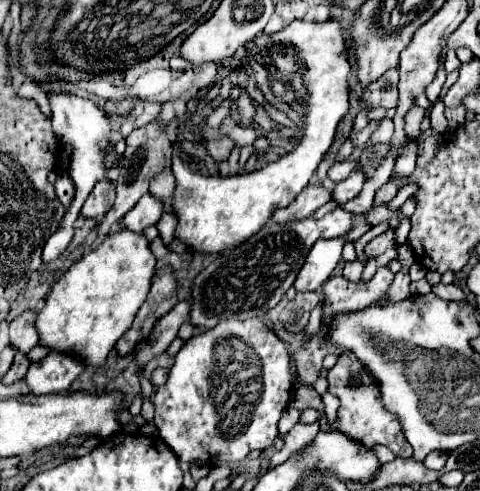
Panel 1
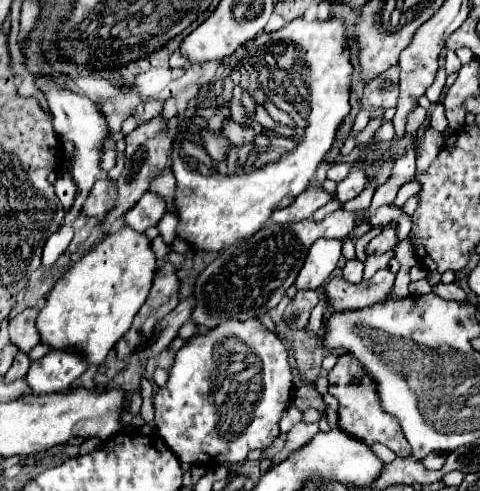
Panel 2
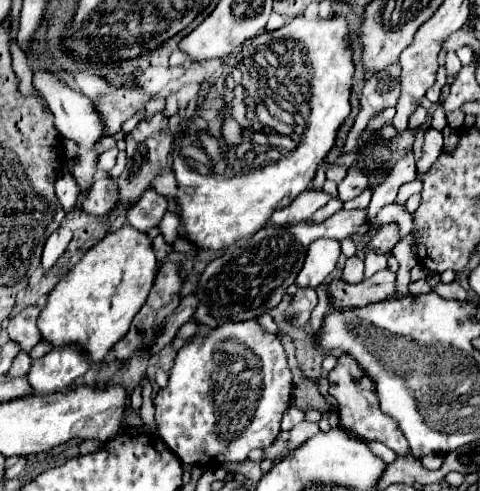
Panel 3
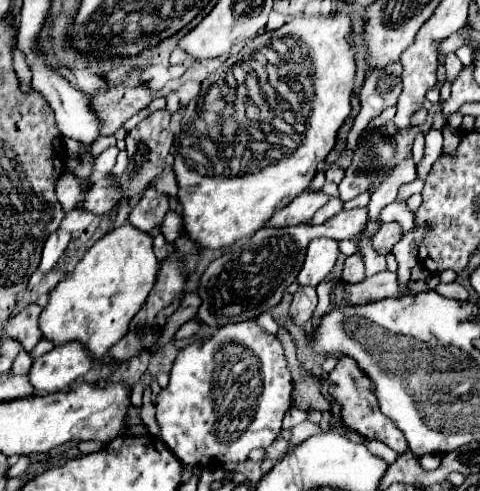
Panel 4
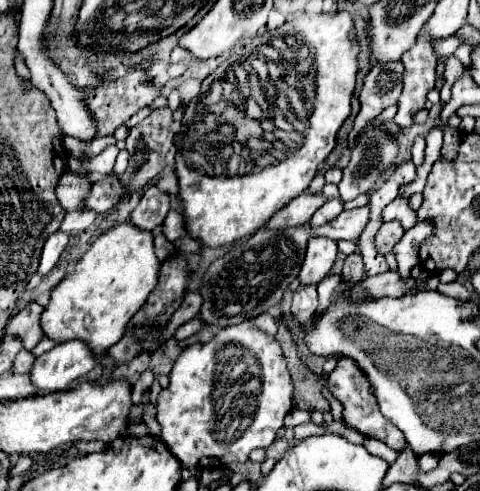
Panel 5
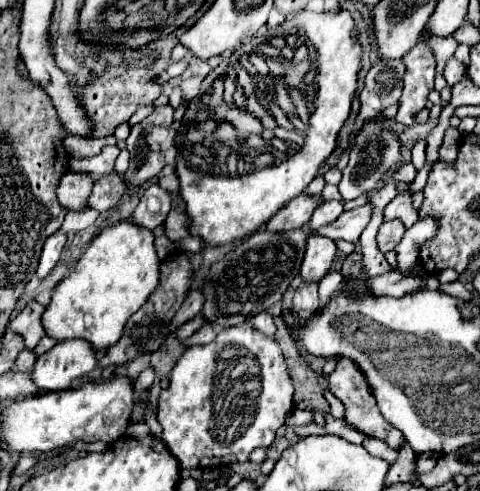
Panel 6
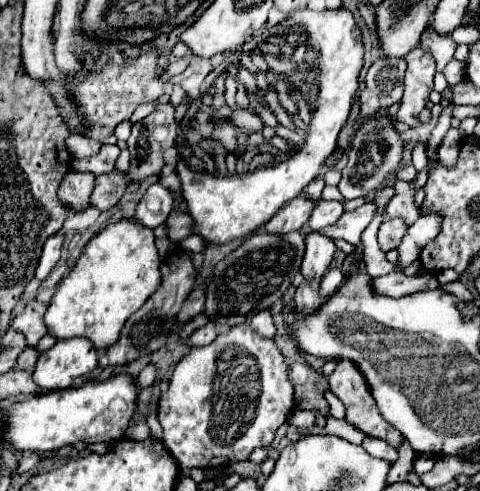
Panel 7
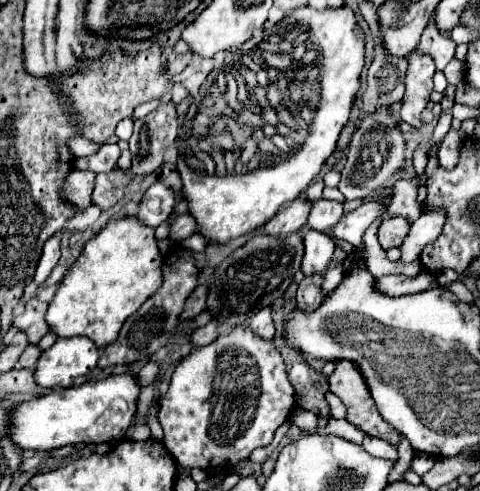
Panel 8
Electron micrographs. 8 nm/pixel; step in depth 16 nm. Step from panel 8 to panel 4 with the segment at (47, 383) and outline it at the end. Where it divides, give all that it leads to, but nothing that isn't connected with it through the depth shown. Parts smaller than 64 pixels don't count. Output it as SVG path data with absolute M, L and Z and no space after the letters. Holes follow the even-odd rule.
M66 342L54 346L48 354L34 360L30 370L30 382L36 392L60 392L84 376L94 366L90 350L82 342Z

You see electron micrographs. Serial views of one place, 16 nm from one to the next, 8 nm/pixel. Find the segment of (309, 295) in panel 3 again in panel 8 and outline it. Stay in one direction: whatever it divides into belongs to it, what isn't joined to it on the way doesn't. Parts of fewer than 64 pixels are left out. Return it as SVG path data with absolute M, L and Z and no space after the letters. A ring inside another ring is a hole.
M312 274L312 276L306 276L300 286L298 286L298 292L296 292L296 304L298 308L302 310L314 310L320 306L322 302L322 282L324 282L324 276L322 274Z

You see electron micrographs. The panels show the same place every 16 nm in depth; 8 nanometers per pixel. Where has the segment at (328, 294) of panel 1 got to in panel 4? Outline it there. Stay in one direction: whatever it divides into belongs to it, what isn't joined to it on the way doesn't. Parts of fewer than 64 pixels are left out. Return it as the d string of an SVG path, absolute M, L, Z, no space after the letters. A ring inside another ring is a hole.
M390 270L364 278L358 284L340 282L334 292L336 292L336 300L344 300L352 304L364 304L368 300L380 300L380 298L398 298L404 294L402 284L398 282L398 274Z

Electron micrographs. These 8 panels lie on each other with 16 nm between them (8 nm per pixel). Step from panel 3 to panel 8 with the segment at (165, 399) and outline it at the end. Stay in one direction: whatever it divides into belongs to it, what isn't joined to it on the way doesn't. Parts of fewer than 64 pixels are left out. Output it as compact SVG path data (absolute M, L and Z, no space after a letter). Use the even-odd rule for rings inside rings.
M238 326L234 332L230 332L230 334L226 334L226 336L218 336L218 338L216 338L212 344L208 344L208 346L194 348L186 358L182 358L182 362L180 362L180 364L174 368L174 372L172 372L168 392L160 398L158 422L160 422L162 430L164 430L164 440L162 440L162 442L164 442L166 450L170 452L170 456L176 460L176 464L182 466L182 468L202 468L202 470L204 470L204 468L224 466L224 464L232 466L232 464L240 462L242 458L248 458L254 448L258 448L258 446L268 446L268 444L272 442L272 438L274 438L276 428L288 418L288 414L292 412L292 408L294 408L294 388L292 388L292 384L290 384L290 380L288 380L288 376L286 376L286 364L284 364L280 352L276 350L274 342L272 342L272 340L262 340L262 338L258 338L248 326Z

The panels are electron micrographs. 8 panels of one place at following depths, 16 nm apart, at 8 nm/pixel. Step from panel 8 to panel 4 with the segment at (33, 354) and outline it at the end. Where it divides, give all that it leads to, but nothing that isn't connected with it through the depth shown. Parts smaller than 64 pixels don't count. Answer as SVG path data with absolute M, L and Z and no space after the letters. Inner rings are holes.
M20 350L10 372L12 372L12 374L28 374L30 368L32 368L32 362L34 362L34 358L32 358L26 350Z

